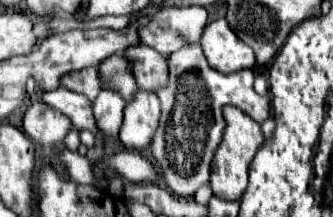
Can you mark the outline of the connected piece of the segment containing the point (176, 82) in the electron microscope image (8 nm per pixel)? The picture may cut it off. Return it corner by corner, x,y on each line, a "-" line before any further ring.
192,45
190,49
172,53
168,57
168,67
170,81
156,93
162,105
162,117
150,151
154,163
162,169
168,187
180,197
194,197
196,189
208,183
212,155
222,139
222,107
234,105
250,115
256,123
264,123
270,117
270,99
254,93
252,69
242,69
232,75
210,69
200,45

